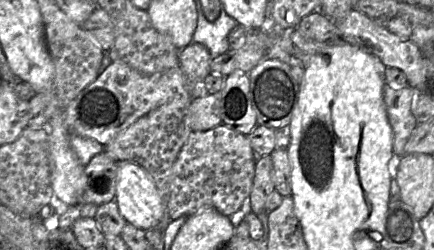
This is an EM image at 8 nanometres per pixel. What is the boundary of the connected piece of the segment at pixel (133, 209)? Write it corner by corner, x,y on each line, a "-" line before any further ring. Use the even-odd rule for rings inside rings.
123,161
116,165
116,177
115,200
125,220
144,231
158,226
165,205
150,174
135,162

